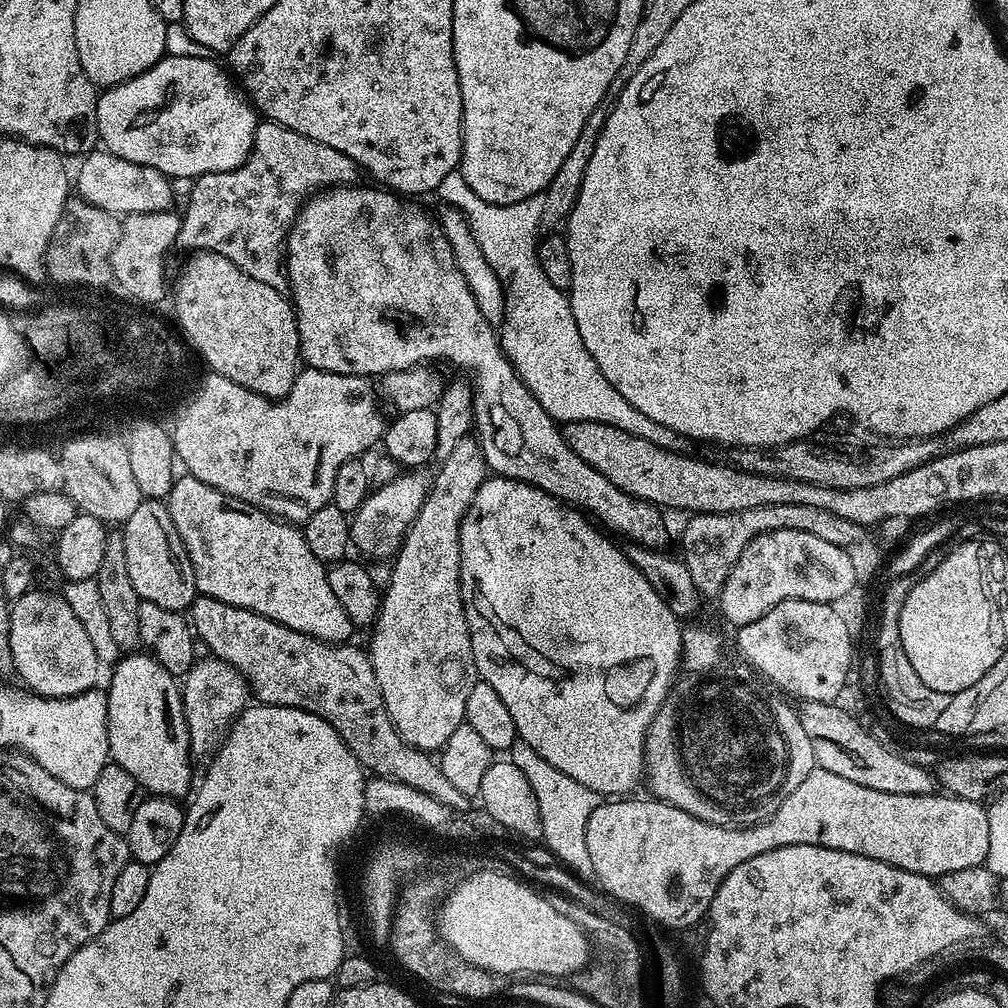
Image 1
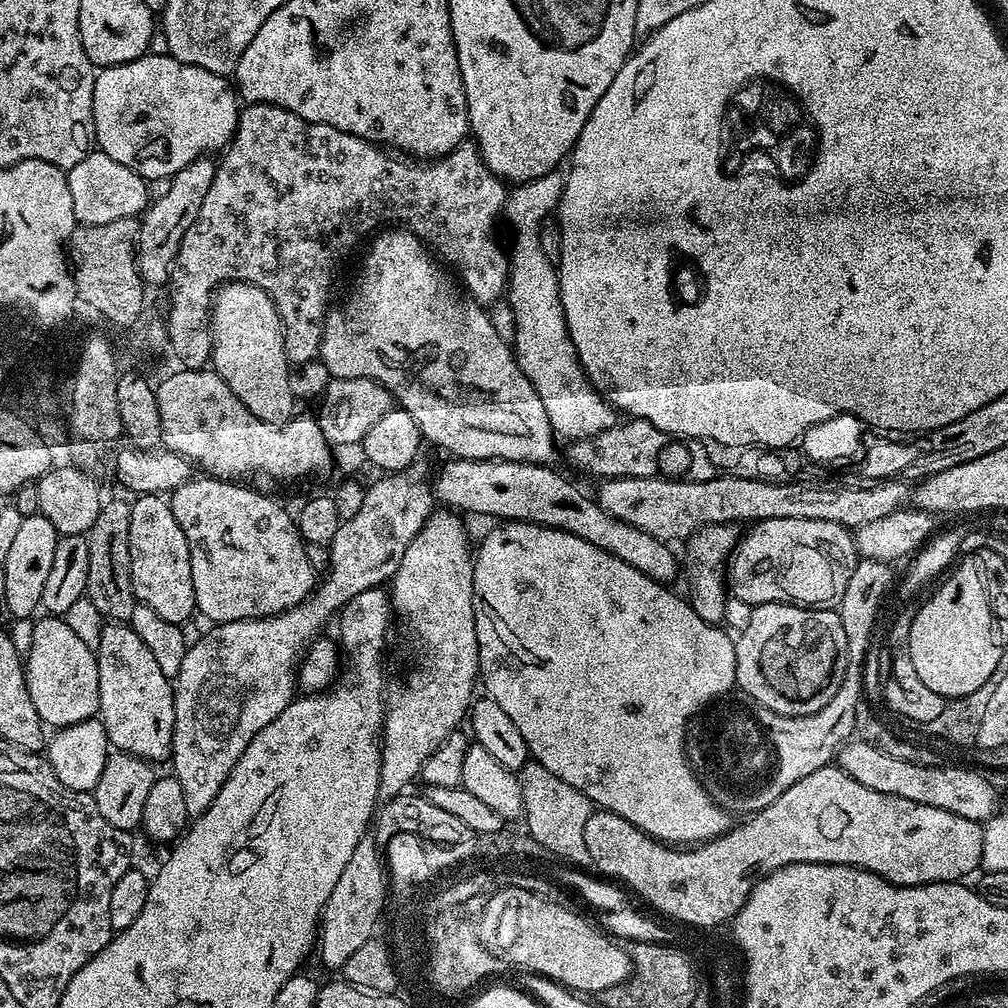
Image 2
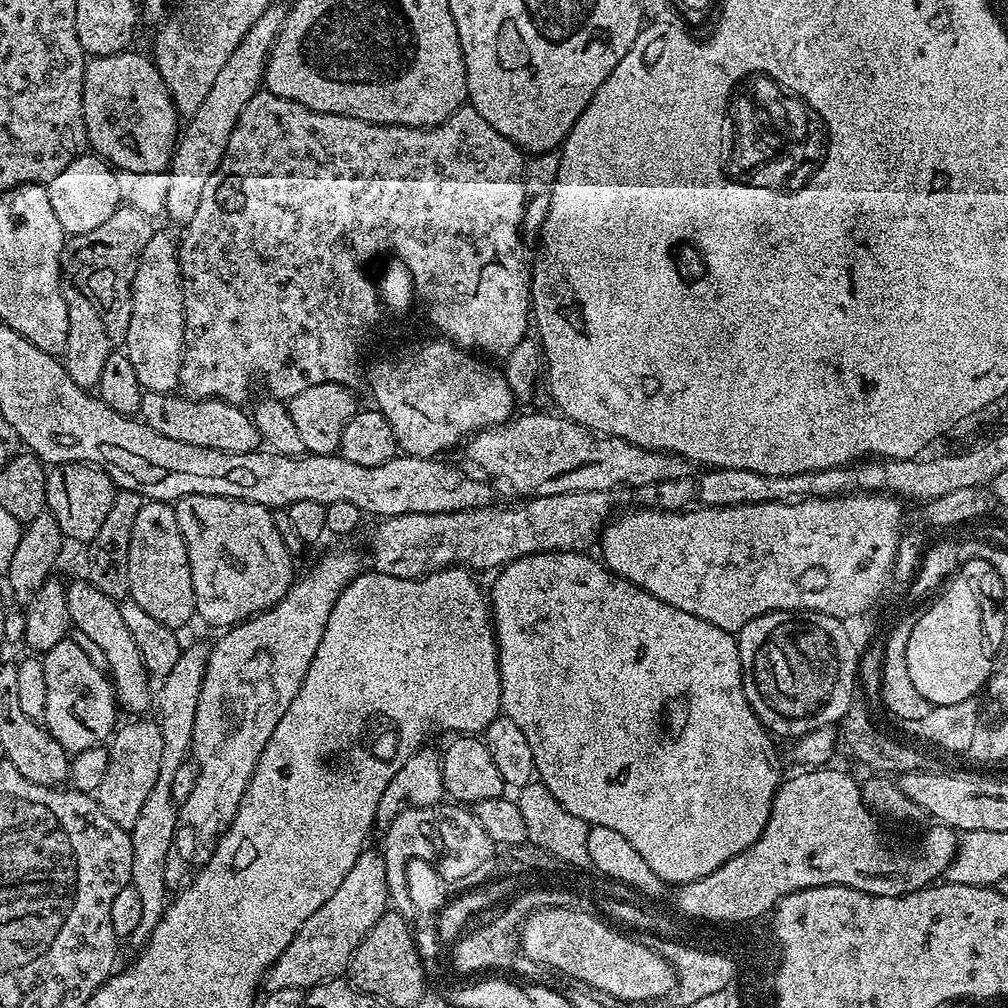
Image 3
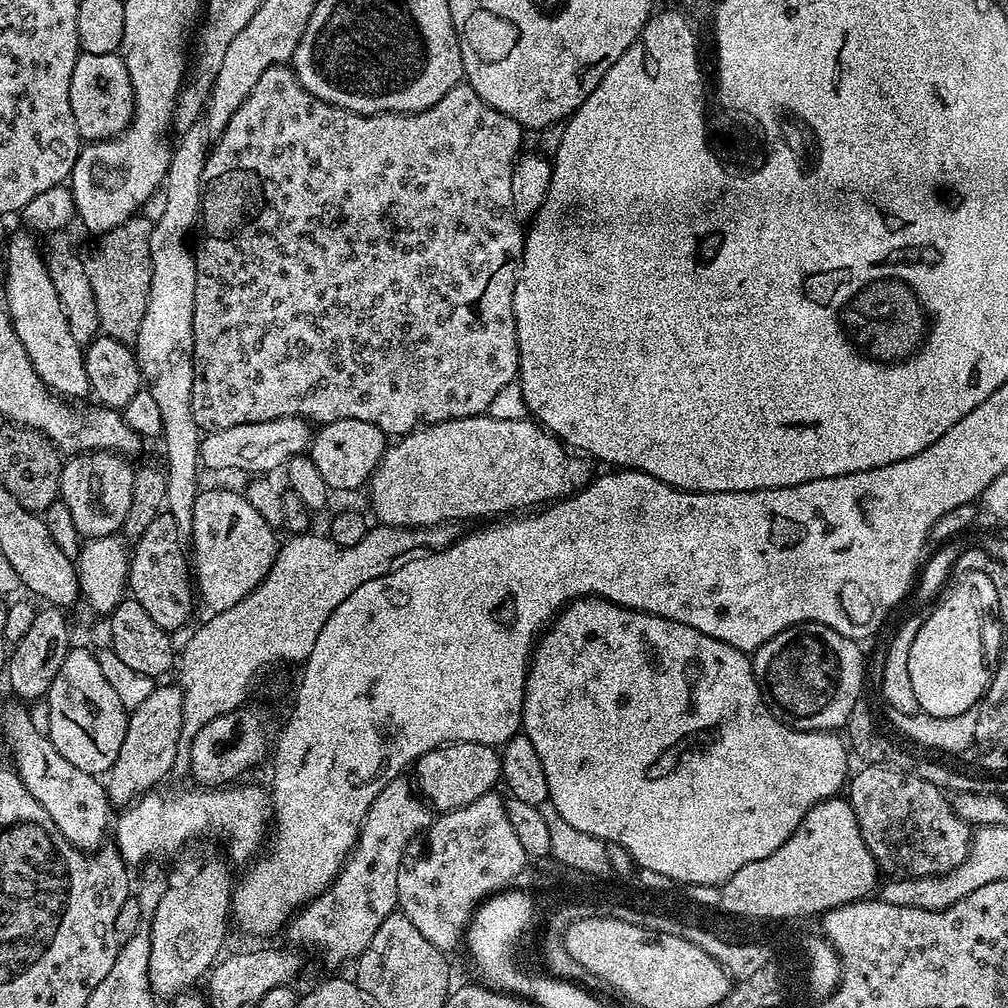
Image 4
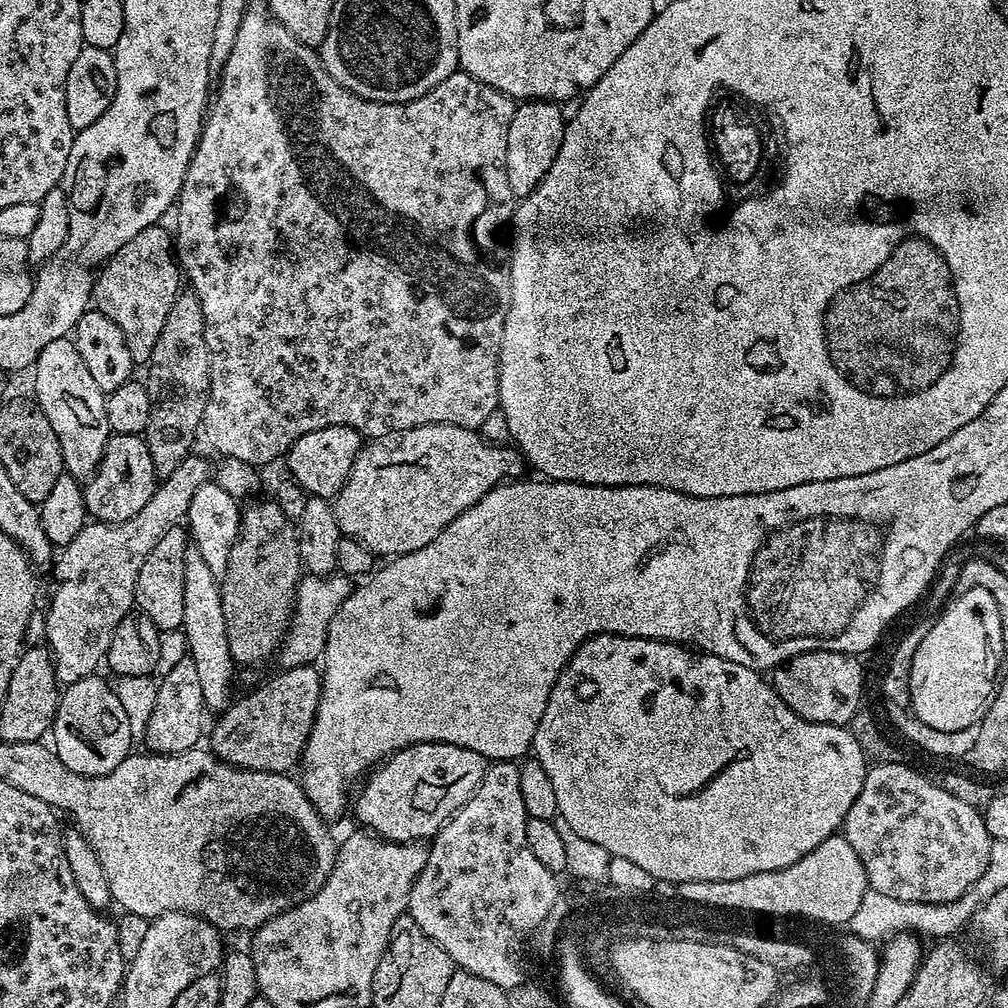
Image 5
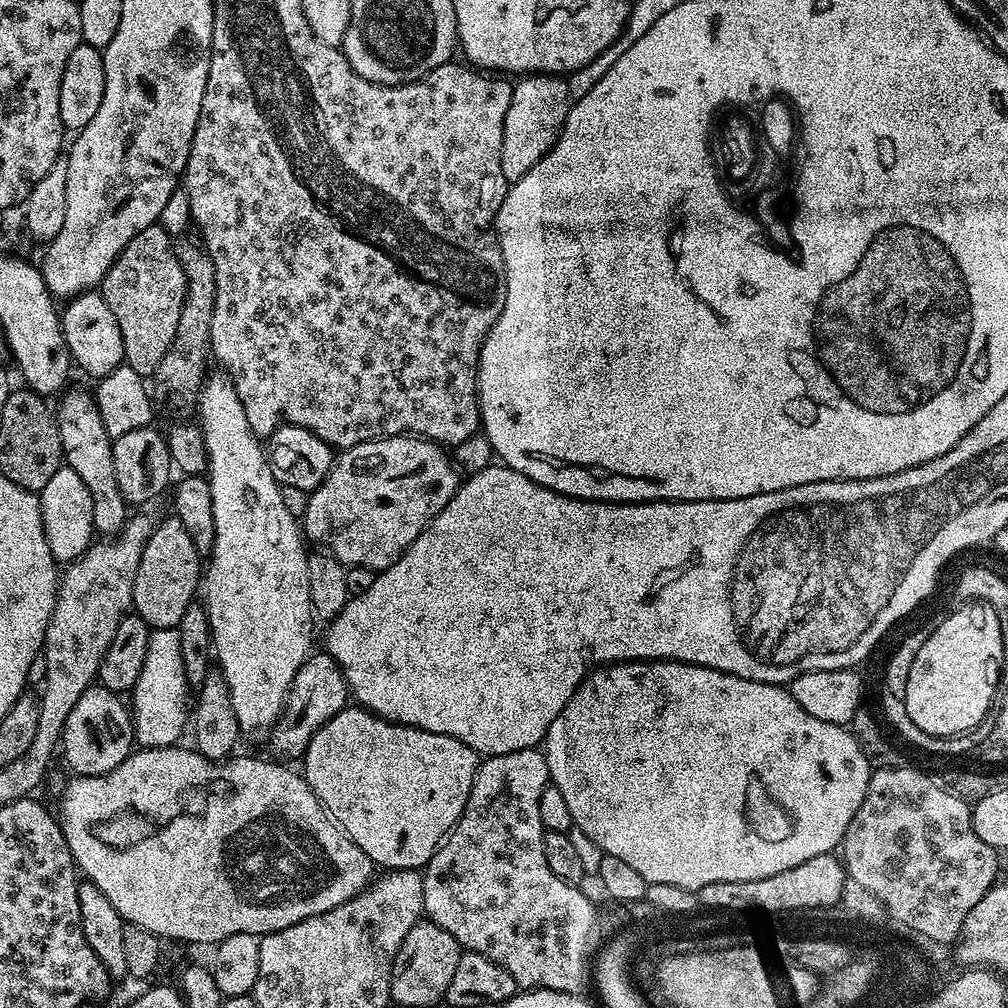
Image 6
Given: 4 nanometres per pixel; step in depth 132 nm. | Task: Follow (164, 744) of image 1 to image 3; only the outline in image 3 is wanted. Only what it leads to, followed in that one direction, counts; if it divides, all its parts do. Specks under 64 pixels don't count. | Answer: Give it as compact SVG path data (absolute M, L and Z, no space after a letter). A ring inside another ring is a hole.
M87 578L76 580L73 584L69 583L67 589L72 628L86 634L86 638L90 638L90 642L94 645L95 651L97 653L100 651L104 655L103 663L112 681L117 705L123 711L125 708L128 712L136 712L132 714L147 713L144 711L147 710L151 700L153 703L154 692L148 689L150 677L144 668L142 654L138 654L138 646L122 618L120 604L111 596L102 594L102 590L98 590L98 586L94 586ZM106 663L108 663L108 668Z

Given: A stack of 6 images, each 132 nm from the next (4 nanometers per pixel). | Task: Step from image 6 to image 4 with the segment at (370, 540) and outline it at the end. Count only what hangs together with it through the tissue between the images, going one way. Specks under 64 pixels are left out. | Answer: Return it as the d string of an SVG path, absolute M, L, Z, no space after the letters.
M487 414L482 416L467 416L457 420L443 420L440 424L429 424L421 426L415 432L409 432L407 436L401 436L386 451L380 459L380 465L374 470L370 483L367 485L366 493L372 499L371 515L377 516L380 524L389 524L395 528L434 528L437 524L450 524L468 520L471 516L488 516L484 518L496 518L501 514L512 514L517 510L532 510L537 506L547 505L557 500L567 500L569 496L579 492L593 479L593 461L569 450L558 437L552 435L547 428L540 427L535 420L529 418L518 422L501 422Z

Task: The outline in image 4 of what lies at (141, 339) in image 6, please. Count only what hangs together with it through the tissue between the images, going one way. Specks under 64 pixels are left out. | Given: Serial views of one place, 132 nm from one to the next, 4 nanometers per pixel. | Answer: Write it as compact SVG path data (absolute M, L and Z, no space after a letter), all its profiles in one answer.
M144 214L130 217L114 226L109 232L99 233L89 252L83 253L86 274L94 290L94 302L98 302L100 332L129 346L135 345L142 318L146 314L146 302L150 298L150 234L153 221Z

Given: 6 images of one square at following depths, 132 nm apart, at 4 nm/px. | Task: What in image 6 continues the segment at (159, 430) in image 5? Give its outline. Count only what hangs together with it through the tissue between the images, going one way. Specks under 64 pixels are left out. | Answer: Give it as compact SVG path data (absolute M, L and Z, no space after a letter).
M195 235L184 236L175 241L178 266L186 278L186 298L182 302L182 312L178 314L178 330L174 330L174 342L166 350L166 358L154 373L154 396L172 412L197 411L200 392L204 389L206 373L210 364L210 318L214 318L214 298L216 297L216 279L214 262L208 257L203 243Z

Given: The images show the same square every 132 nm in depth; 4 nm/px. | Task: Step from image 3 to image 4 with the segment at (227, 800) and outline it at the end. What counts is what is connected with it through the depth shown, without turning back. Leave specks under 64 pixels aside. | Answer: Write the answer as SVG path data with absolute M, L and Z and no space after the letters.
M181 855L173 868L168 872L168 889L162 894L162 902L158 902L158 910L150 921L150 986L152 994L157 998L163 996L179 997L187 993L196 979L203 977L212 965L221 959L225 951L224 939L228 936L230 909L232 907L232 889L234 876L228 873L229 865L216 856L184 856Z

